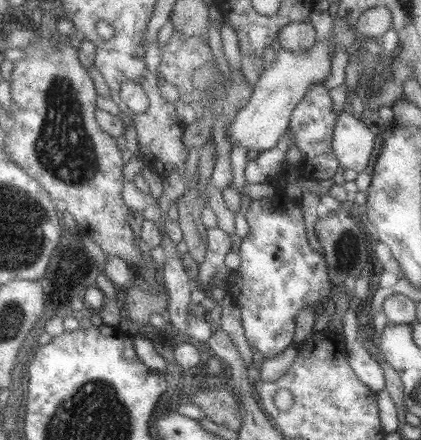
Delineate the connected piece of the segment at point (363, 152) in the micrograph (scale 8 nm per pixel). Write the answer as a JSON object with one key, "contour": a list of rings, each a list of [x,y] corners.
{"contour":[[[347,107],[337,118],[332,136],[332,151],[340,166],[361,172],[369,164],[375,136]]]}

